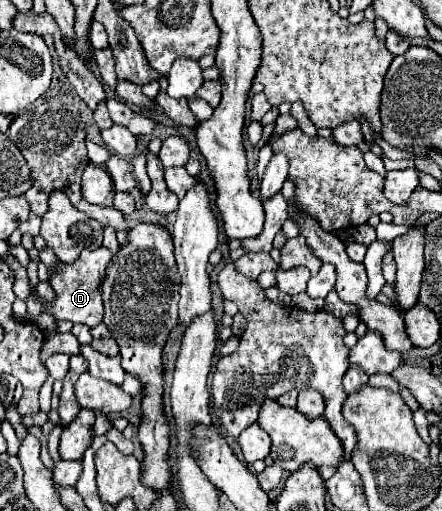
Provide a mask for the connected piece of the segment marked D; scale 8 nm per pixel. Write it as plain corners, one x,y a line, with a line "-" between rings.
106,247
82,251
80,259
76,259
72,265
60,265
56,275
50,275
50,285
56,291
56,301
48,307
48,313
54,319
82,323
88,327
96,327
102,323
104,307
102,307
102,281
106,275
106,267
112,259
112,253

